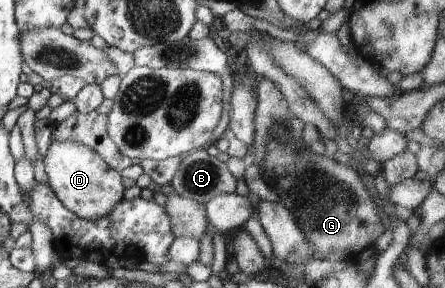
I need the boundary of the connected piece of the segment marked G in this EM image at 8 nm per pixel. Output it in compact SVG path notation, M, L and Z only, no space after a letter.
M256 78L255 83L255 135L249 153L253 154L254 163L260 167L265 183L275 191L280 202L291 212L294 223L298 223L306 237L311 240L315 258L332 262L354 261L363 249L373 247L377 237L387 229L377 215L372 195L357 171L325 155L313 153L304 144L301 133L306 123L293 115L277 84L269 78Z

